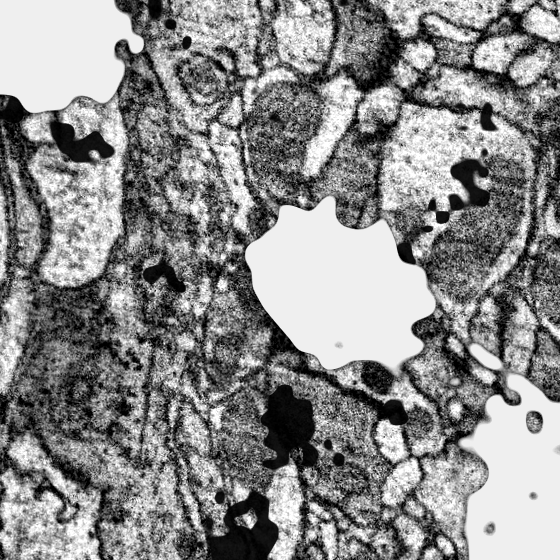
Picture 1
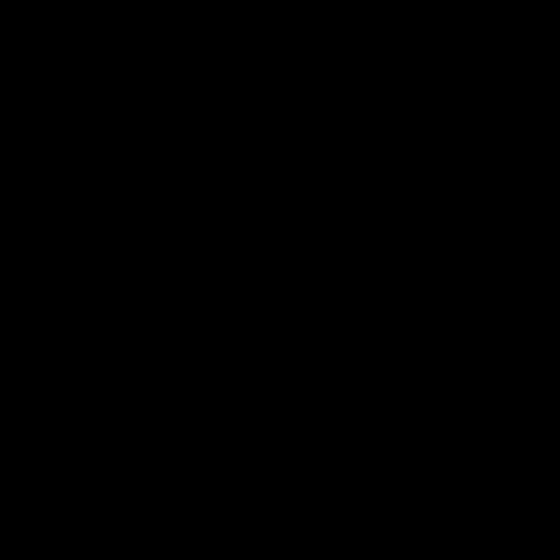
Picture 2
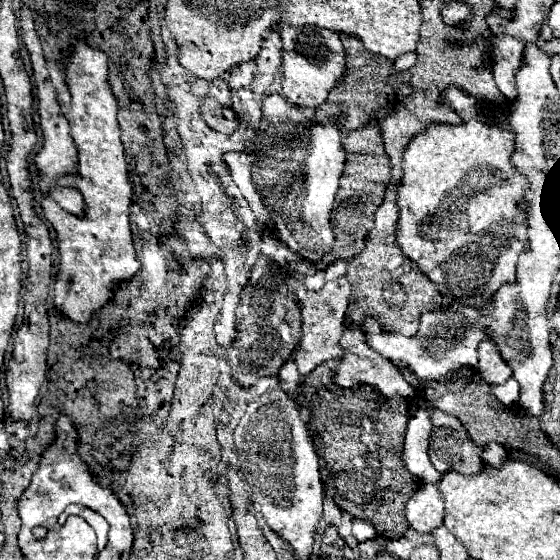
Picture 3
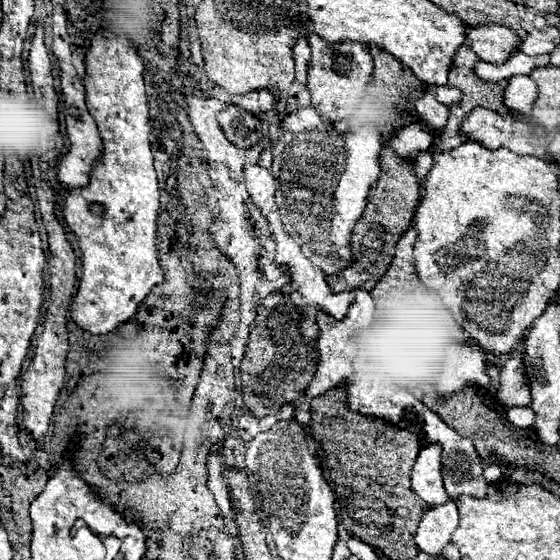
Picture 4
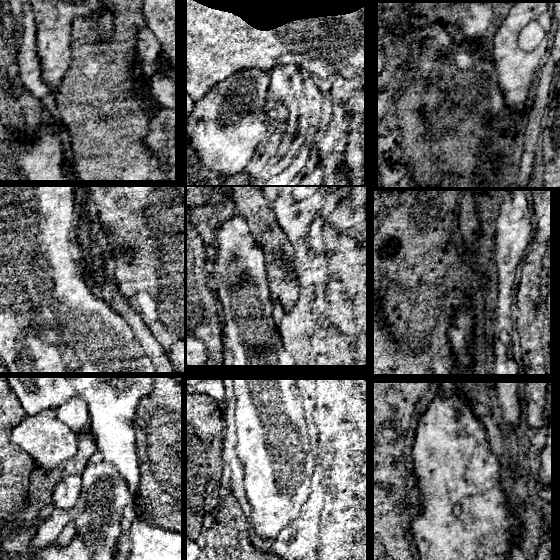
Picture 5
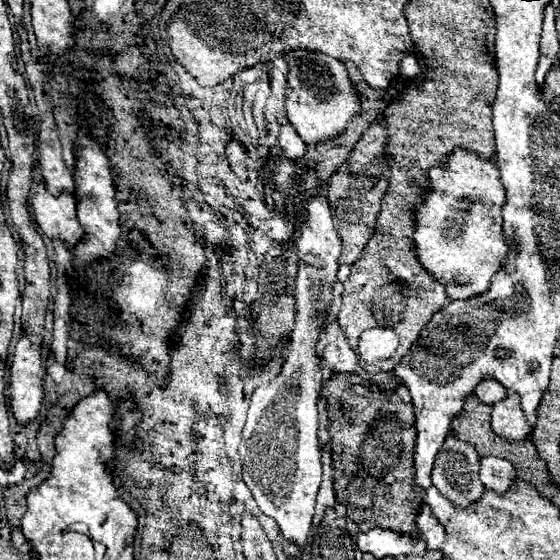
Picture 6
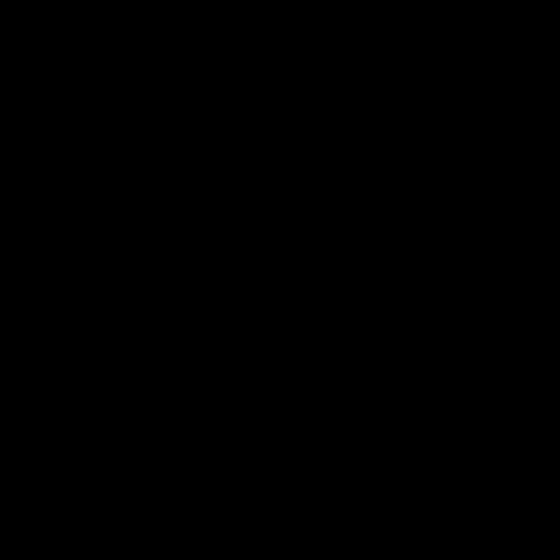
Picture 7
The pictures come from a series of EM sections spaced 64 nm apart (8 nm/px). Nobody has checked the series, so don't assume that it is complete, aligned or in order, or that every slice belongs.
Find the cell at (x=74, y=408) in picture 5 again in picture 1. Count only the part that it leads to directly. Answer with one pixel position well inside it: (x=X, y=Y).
(x=486, y=328)

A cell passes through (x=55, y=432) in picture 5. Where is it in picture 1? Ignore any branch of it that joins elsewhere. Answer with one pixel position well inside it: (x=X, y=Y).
(x=486, y=376)

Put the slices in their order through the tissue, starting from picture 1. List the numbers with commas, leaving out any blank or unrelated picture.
1, 4, 3, 6, 5

